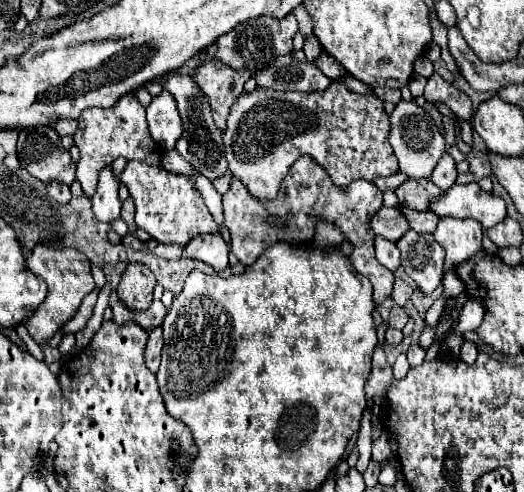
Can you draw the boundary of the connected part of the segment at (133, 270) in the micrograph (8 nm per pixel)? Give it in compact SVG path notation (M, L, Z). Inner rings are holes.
M131 263L127 265L121 283L117 287L119 299L125 307L129 309L137 309L143 311L151 305L153 301L153 287L155 287L155 277L153 273L143 267L141 263Z

